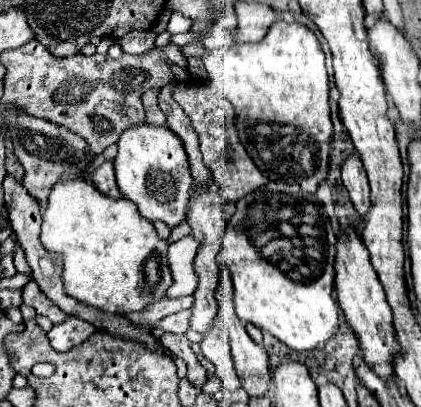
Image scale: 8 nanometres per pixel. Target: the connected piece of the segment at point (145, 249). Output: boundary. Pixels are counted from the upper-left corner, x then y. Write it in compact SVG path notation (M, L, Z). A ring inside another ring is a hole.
M66 180L54 184L46 208L42 208L42 244L64 258L64 290L82 304L110 314L140 312L148 304L162 300L172 284L172 272L166 262L168 240L162 240L154 226L126 198L106 198L86 180Z

